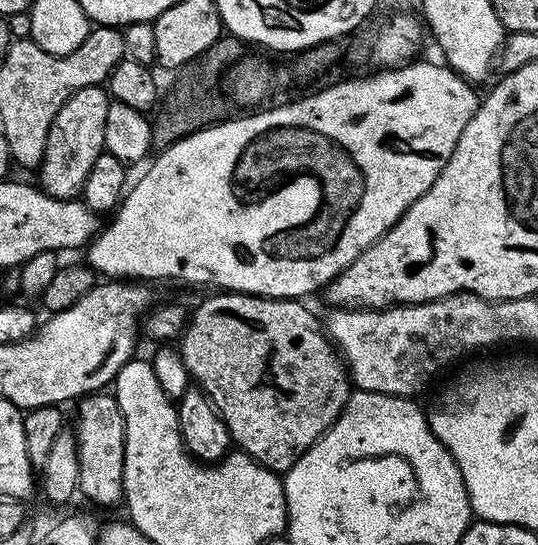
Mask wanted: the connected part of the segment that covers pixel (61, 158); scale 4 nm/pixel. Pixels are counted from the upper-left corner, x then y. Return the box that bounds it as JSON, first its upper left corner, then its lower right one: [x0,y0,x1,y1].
[40,86,110,199]

